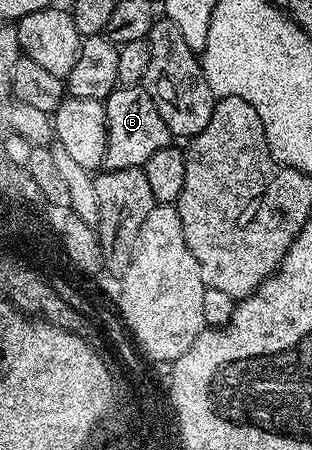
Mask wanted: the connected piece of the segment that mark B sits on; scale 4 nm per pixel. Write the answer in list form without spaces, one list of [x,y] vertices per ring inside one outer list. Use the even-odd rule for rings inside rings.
[[[125,86],[113,90],[104,102],[104,111],[108,121],[108,147],[104,157],[104,170],[143,167],[144,162],[150,160],[150,156],[154,156],[154,152],[170,145],[166,120],[158,116],[154,100],[142,88]]]

